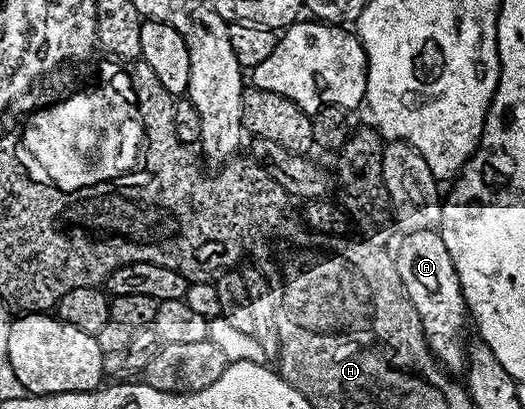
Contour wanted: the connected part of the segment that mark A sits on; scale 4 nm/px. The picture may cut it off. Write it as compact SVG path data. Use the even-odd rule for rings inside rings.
M434 228L408 232L402 238L404 240L400 242L399 249L394 249L393 252L397 274L401 274L401 283L405 285L421 318L431 355L444 369L462 373L465 368L465 344L462 339L459 341L459 335L462 334L463 327L469 324L469 313L467 303L463 301L461 282L457 278L453 258L449 258L449 250L445 250L445 242Z

